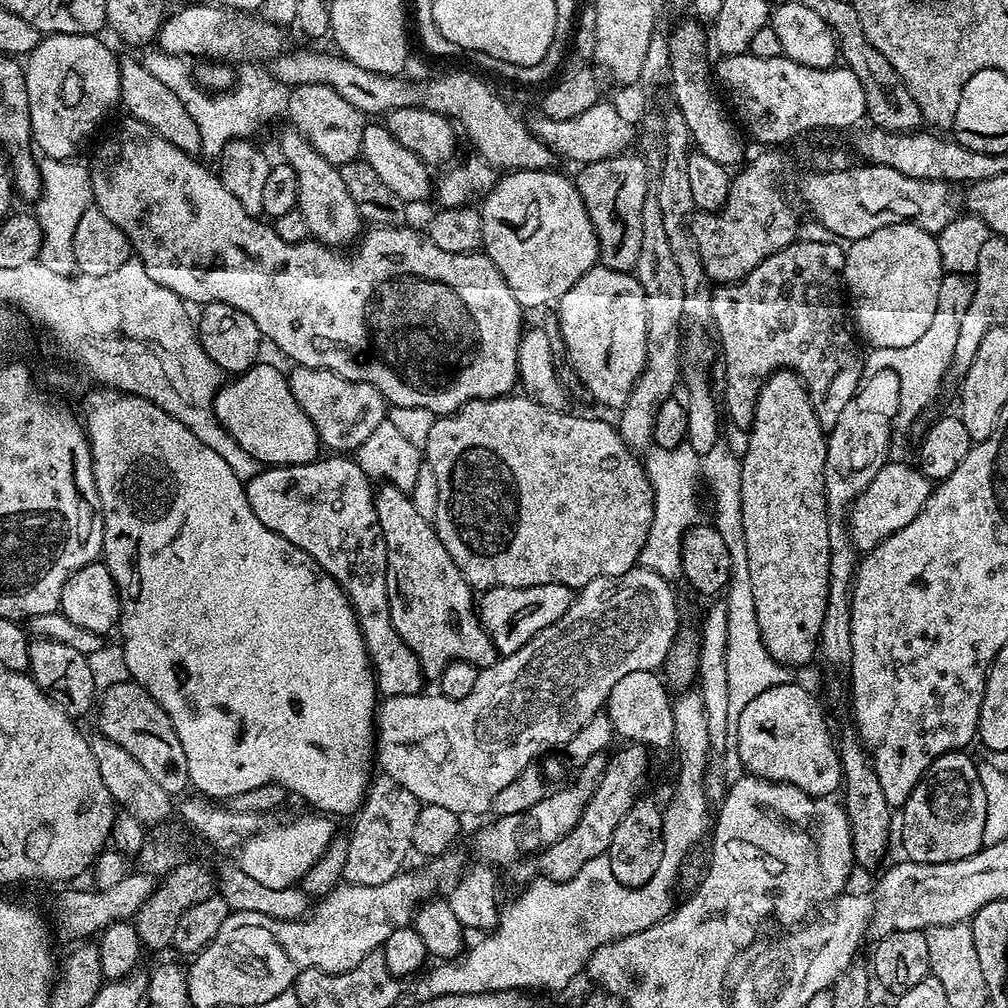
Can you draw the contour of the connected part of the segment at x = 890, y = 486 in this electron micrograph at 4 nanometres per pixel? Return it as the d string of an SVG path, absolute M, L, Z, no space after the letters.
M895 462L885 464L882 470L878 470L878 474L874 474L874 482L870 482L866 490L862 490L849 511L846 523L852 543L861 553L869 552L874 546L890 538L890 534L914 522L914 518L918 518L918 510L926 506L928 496L933 490L933 481L923 476L919 467L907 468L906 465Z

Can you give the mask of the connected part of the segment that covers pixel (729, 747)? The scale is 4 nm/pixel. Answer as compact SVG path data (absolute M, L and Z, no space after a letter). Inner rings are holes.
M730 568L730 578L724 591L724 603L727 608L725 664L728 678L728 724L725 754L720 758L721 769L727 786L741 779L744 775L741 756L738 754L736 736L738 718L741 717L747 703L758 698L765 690L787 683L787 667L773 659L762 642L761 631L758 630L757 610L754 609L754 592L750 583L749 568Z

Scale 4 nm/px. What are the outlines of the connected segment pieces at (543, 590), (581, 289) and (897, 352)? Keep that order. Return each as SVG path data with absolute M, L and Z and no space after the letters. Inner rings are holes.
M543 584L525 588L489 588L478 600L478 615L481 624L488 632L492 645L500 656L514 654L530 638L534 638L546 626L554 626L570 610L574 599L573 589L561 584Z
M603 266L591 268L585 276L578 278L578 282L574 282L574 286L570 286L570 290L566 290L564 297L558 301L559 308L560 333L562 338L565 339L568 362L572 364L574 370L577 371L578 377L584 383L583 391L585 393L589 392L598 403L605 404L608 408L613 408L613 410L623 408L624 403L630 398L630 390L634 386L634 382L638 382L646 362L646 294L642 294L642 286L637 282L635 275L632 272L619 272Z
M945 275L938 286L938 308L934 310L934 318L930 322L930 326L926 330L926 334L922 334L922 338L918 338L918 342L914 342L910 346L902 346L901 348L872 348L867 353L864 361L865 373L871 374L878 370L890 370L894 374L898 374L898 386L900 387L900 409L896 415L896 424L912 424L916 420L916 415L923 408L928 408L936 400L936 395L940 392L940 387L944 384L944 375L949 375L952 367L952 359L954 358L954 345L958 342L958 326L962 326L962 317L966 314L966 309L970 306L970 298L974 298L975 283L967 275Z

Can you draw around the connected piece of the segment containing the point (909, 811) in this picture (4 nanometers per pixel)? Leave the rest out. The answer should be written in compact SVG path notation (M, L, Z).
M967 751L947 752L937 758L928 767L926 774L914 786L908 801L902 806L904 821L899 821L898 836L904 843L903 855L914 862L923 864L941 864L947 860L970 858L985 847L982 842L982 826L986 826L986 790L978 778L977 761L968 757Z

